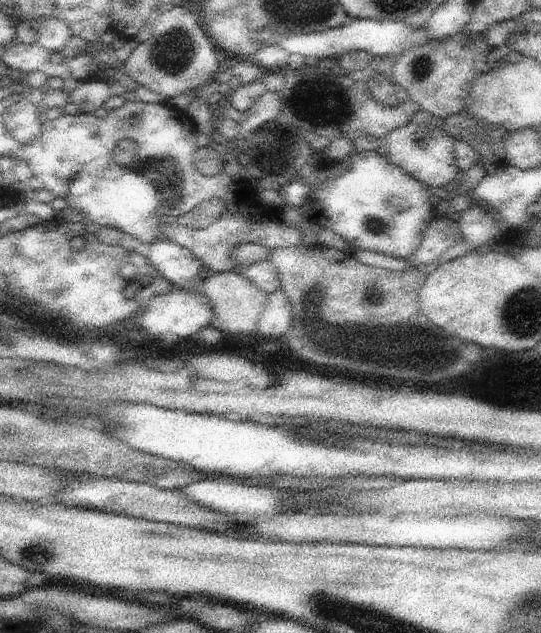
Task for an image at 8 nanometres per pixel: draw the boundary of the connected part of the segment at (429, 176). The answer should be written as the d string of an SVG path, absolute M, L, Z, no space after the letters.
M406 124L392 130L384 138L384 144L388 146L386 158L416 180L420 180L424 186L446 186L454 182L458 174L458 166L454 160L454 142L456 140L452 140L446 132L428 124Z

